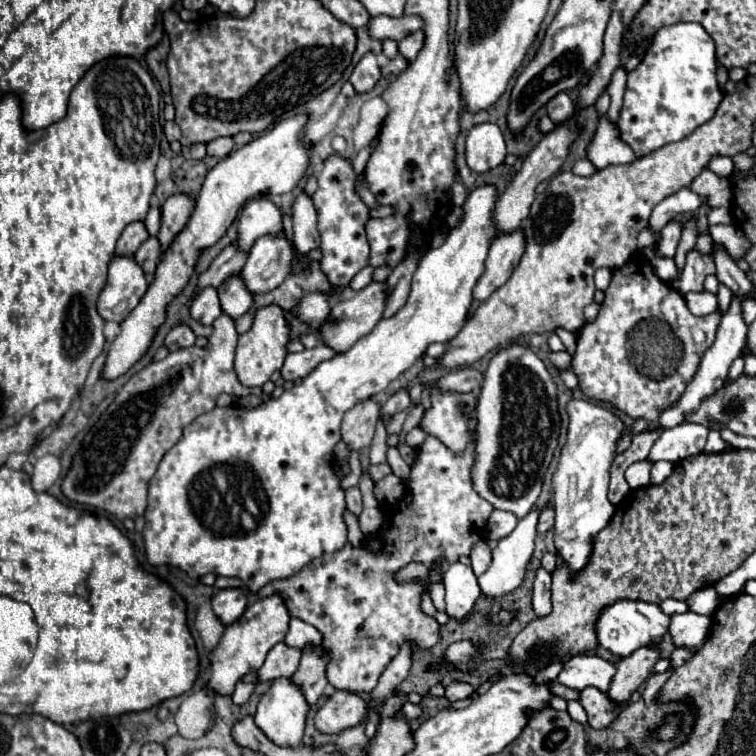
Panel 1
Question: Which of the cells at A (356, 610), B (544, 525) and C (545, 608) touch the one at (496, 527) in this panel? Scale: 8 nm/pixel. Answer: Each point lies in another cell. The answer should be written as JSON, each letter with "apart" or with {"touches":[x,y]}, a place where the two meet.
{"A":{"touches":[487,524]},"B":"apart","C":"apart"}

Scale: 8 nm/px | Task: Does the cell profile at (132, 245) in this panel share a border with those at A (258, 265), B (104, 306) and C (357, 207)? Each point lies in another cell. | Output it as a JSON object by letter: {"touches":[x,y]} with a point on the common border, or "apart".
{"A":"apart","B":{"touches":[123,255]},"C":"apart"}

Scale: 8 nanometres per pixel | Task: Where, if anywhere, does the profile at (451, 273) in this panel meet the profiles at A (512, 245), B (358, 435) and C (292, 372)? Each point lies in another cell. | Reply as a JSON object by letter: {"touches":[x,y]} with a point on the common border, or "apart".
{"A":{"touches":[482,271]},"B":{"touches":[347,412]},"C":{"touches":[315,368]}}

